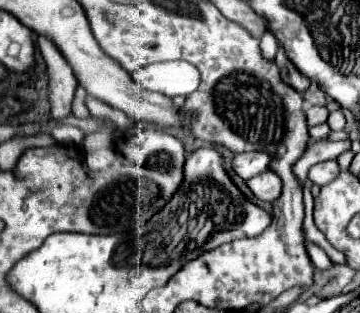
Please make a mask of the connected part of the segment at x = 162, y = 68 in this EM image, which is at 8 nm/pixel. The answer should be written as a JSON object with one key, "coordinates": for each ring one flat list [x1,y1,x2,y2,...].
{"coordinates":[[185,61,155,63,133,73,133,79,147,91,159,91,167,97,189,95,199,87,199,71]]}

